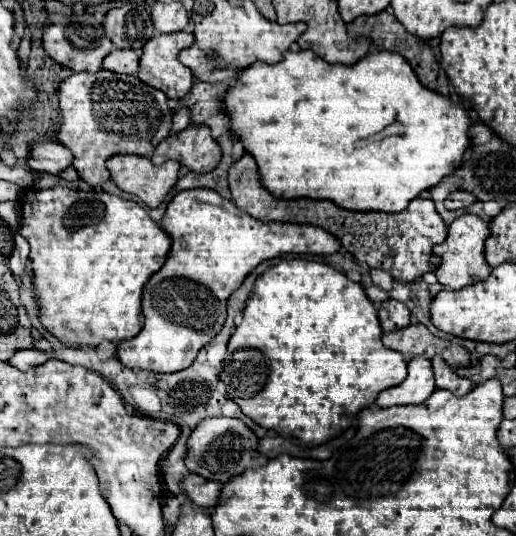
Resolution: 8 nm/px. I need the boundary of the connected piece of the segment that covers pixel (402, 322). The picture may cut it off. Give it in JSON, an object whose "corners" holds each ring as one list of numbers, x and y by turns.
{"corners":[[387,299,381,303,379,311,379,321,381,321,381,327,383,331,397,331,397,329,403,329,409,325,409,309,405,307,405,303,397,303,393,299]]}

